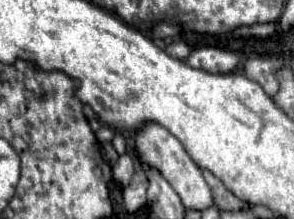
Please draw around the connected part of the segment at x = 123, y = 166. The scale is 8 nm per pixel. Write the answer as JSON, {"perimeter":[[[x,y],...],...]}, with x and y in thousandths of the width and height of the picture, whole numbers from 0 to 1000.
{"perimeter":[[[425,699],[425,708],[412,708],[405,735],[391,744],[391,763],[384,763],[384,808],[391,808],[391,826],[405,826],[405,836],[425,854],[425,845],[439,836],[446,799],[452,799],[452,726]]]}

